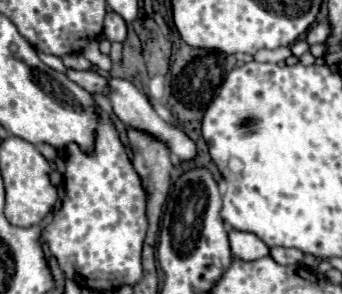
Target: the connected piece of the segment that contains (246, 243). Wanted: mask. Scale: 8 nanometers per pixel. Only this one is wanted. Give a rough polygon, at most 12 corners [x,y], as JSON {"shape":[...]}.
{"shape":[[228,232],[236,258],[256,260],[270,248],[250,232]]}

